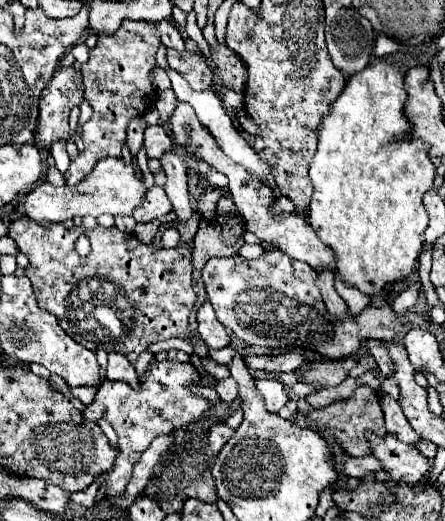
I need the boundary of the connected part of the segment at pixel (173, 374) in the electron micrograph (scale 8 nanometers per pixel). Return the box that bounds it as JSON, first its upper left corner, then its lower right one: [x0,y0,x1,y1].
[82,360,210,496]

